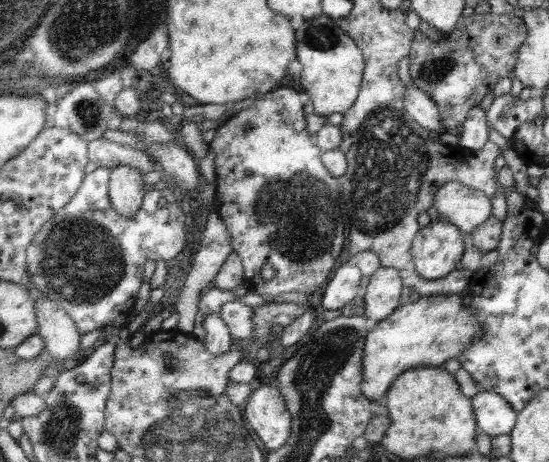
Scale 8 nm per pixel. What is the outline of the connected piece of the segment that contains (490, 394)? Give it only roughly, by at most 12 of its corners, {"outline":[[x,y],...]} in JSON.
{"outline":[[494,391],[472,398],[478,428],[510,435],[517,412]]}

